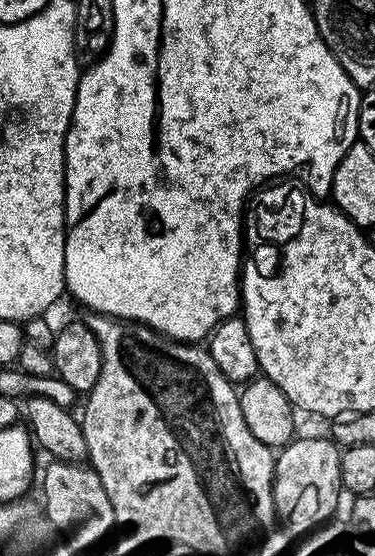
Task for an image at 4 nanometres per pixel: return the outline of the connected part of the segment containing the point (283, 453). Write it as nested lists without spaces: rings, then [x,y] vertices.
[[[296,437],[278,452],[275,461],[273,501],[280,524],[292,536],[303,537],[322,527],[338,509],[343,485],[339,452],[340,448],[327,437],[324,439]]]

